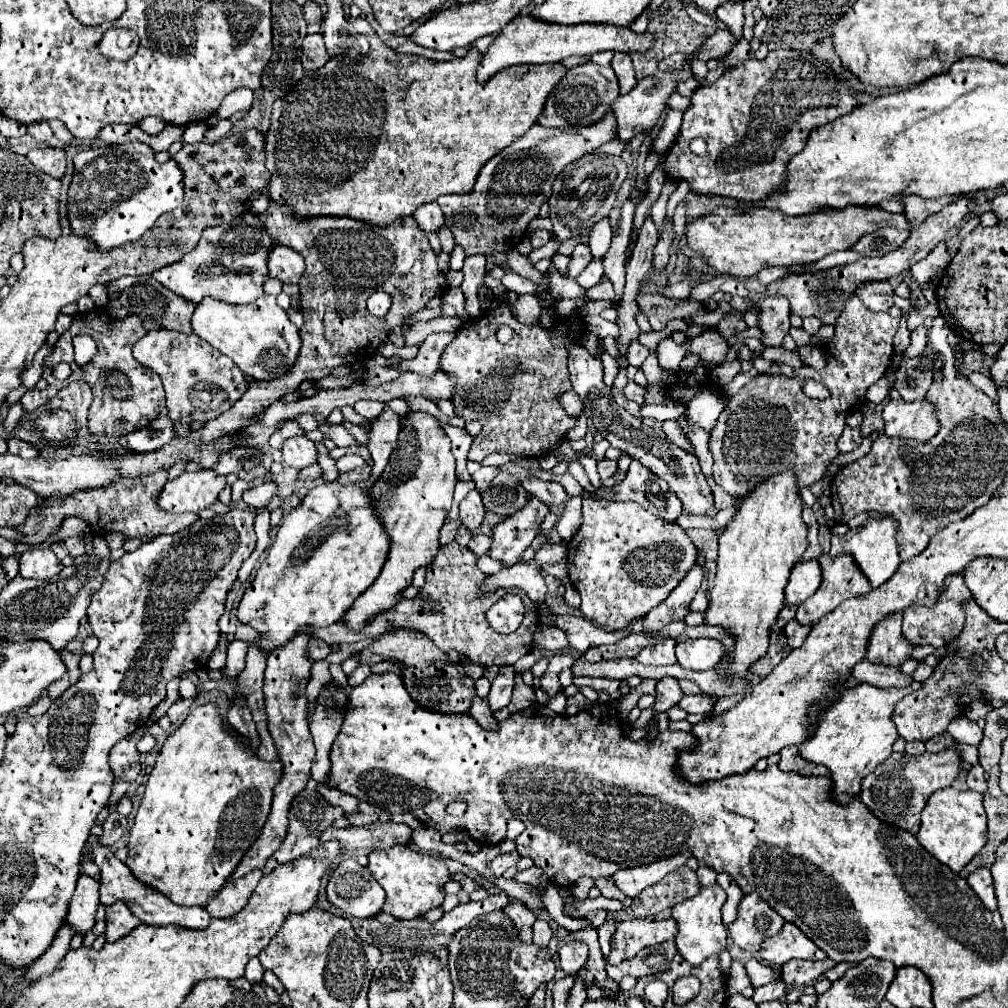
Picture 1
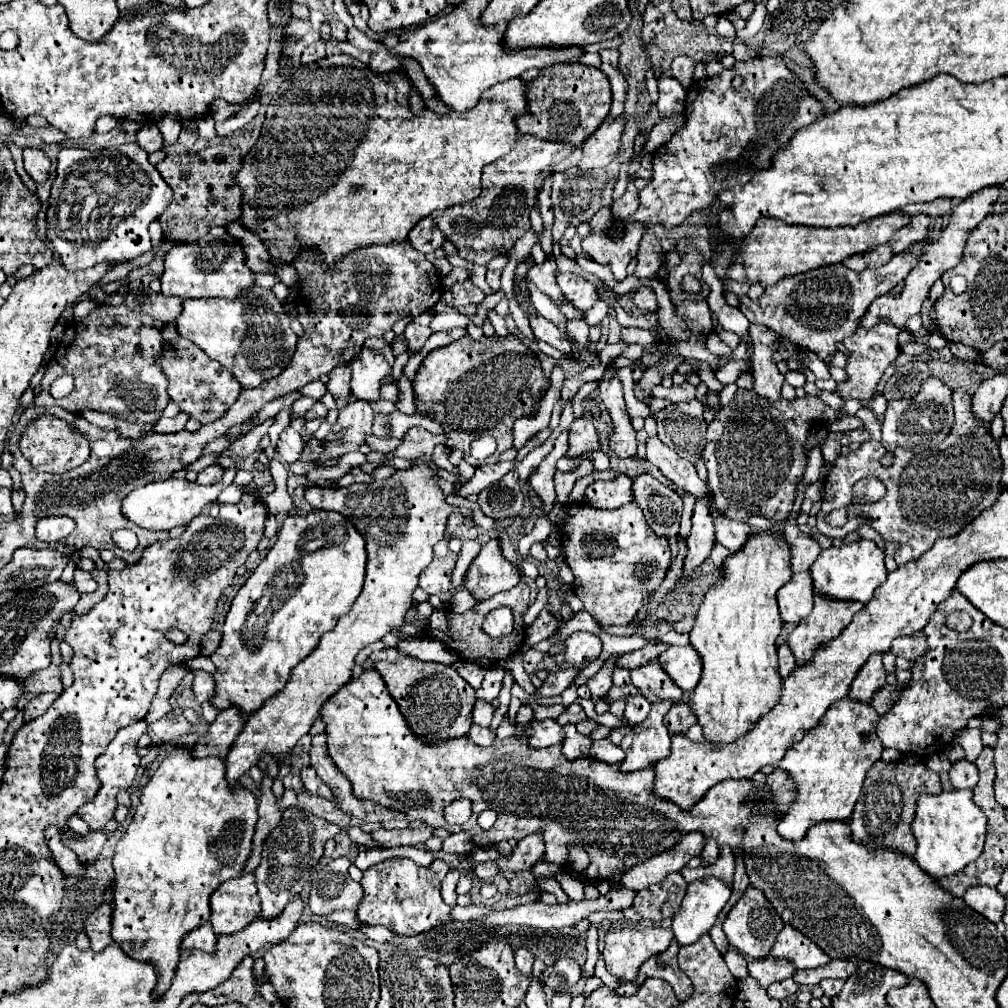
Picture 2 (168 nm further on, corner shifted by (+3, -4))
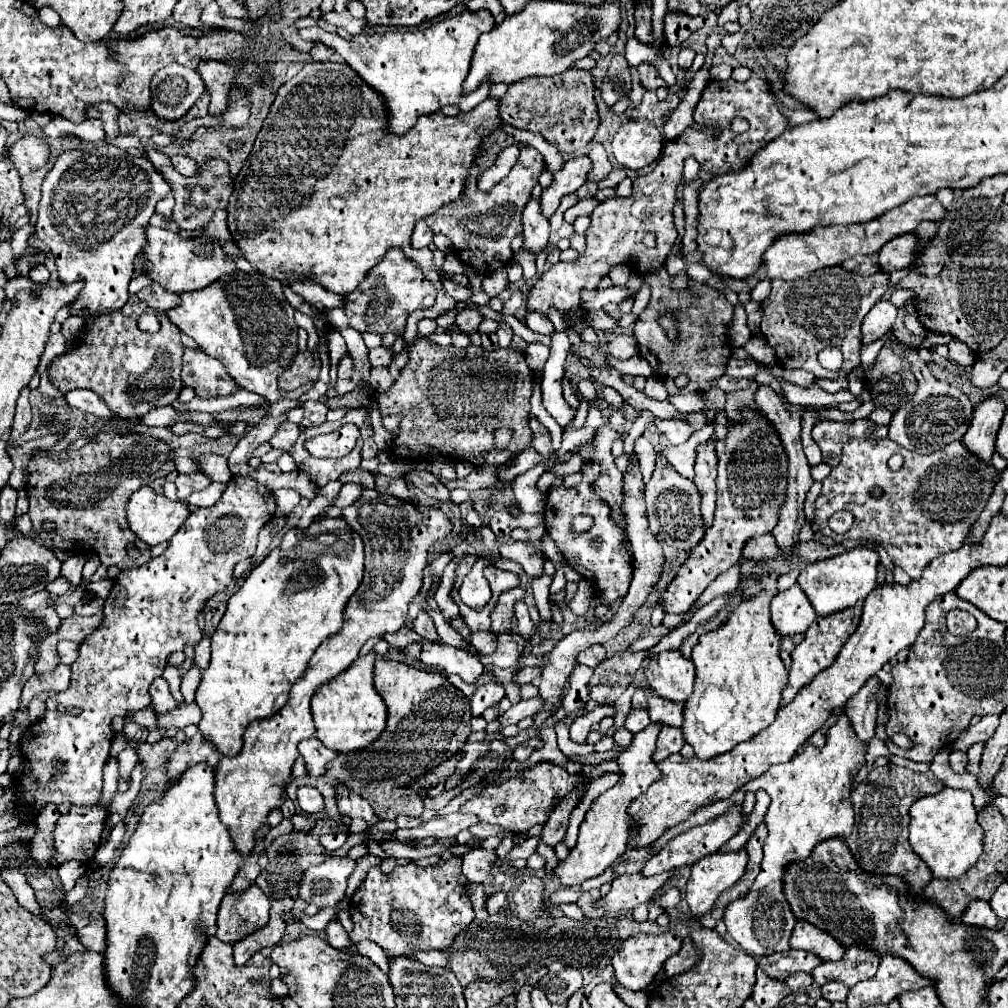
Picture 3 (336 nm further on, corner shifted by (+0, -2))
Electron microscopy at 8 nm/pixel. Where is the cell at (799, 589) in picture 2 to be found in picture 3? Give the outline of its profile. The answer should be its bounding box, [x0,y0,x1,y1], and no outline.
[771,584,815,636]

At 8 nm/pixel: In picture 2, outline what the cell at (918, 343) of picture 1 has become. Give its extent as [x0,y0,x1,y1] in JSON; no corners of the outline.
[860,186,1000,329]

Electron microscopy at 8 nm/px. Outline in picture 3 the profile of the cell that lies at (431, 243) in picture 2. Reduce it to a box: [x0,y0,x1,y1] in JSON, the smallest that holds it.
[411,220,433,248]

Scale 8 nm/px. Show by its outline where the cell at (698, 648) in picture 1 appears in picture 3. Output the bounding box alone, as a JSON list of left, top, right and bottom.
[645,650,695,702]

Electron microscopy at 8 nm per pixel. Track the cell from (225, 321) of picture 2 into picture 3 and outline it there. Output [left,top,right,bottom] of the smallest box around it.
[167,272,297,402]

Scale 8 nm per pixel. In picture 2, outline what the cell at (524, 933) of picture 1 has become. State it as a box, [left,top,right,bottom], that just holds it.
[514,950,534,976]

